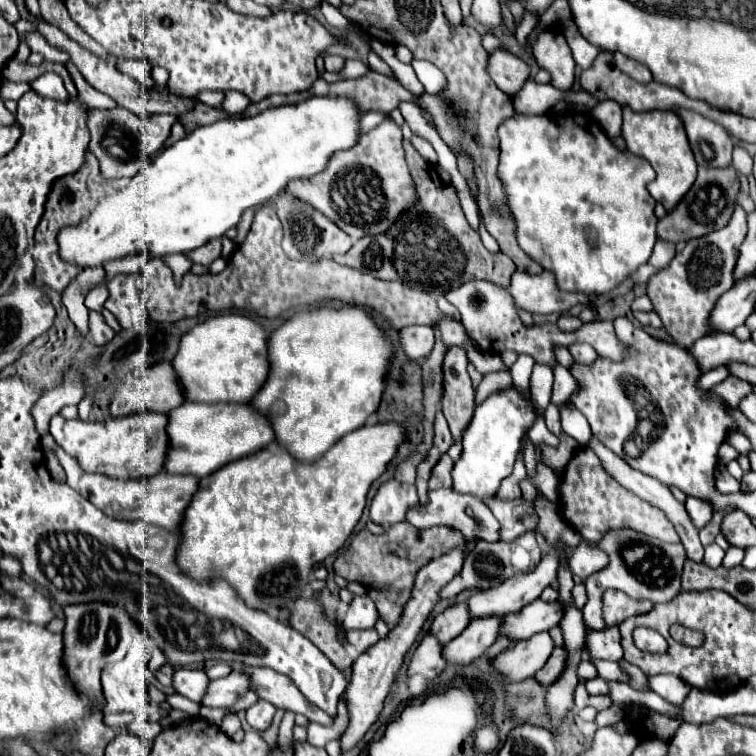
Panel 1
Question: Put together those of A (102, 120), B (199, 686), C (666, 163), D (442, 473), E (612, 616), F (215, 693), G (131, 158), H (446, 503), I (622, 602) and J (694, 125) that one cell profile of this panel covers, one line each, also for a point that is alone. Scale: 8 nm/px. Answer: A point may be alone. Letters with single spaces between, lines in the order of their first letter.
A G
B
C
D
E I
F
H
J

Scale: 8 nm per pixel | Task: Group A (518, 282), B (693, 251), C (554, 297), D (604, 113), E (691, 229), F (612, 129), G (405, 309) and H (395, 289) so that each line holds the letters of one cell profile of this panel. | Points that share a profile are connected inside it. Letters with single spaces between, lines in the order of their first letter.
A C
B
D F
E
G H

